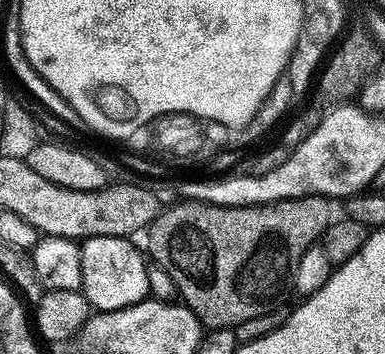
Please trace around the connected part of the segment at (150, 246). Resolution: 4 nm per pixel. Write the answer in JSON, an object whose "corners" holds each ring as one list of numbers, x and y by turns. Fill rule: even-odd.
{"corners":[[327,195,296,197,251,207,225,207,187,198,181,202,171,207,163,206,159,210,145,236,145,250,149,258,158,263,168,277,172,277,181,302,189,307,206,329,233,329,244,321,252,321,252,317,267,314,282,278,285,275,287,278,293,272,295,263,300,261,303,253,323,238,326,230,340,215,339,208,338,211,334,208,337,207,335,200,329,199]]}

